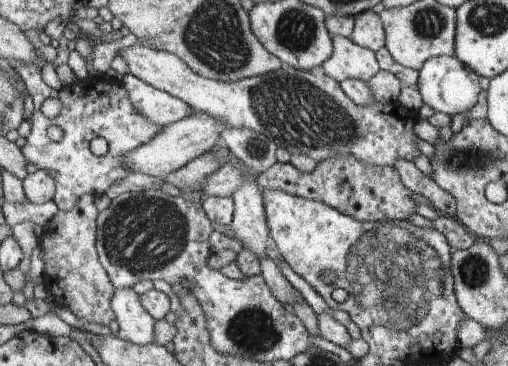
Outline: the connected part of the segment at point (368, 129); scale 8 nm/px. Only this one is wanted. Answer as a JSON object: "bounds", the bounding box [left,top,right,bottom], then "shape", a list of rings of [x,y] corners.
{"bounds":[117,43,420,167],"shape":[[[140,43],[124,47],[117,55],[120,55],[126,62],[130,75],[158,90],[184,99],[184,102],[187,102],[194,112],[204,111],[206,114],[219,118],[227,124],[227,128],[244,127],[256,132],[260,131],[274,139],[279,147],[285,148],[292,155],[306,154],[319,163],[324,159],[350,153],[353,157],[358,157],[359,161],[370,165],[392,167],[398,159],[413,161],[420,154],[416,147],[418,137],[413,131],[413,126],[419,118],[418,112],[404,108],[398,101],[381,103],[375,100],[372,105],[357,105],[343,93],[340,83],[328,75],[315,76],[311,71],[283,64],[276,72],[234,82],[224,82],[199,75],[177,54],[152,49]]]}

